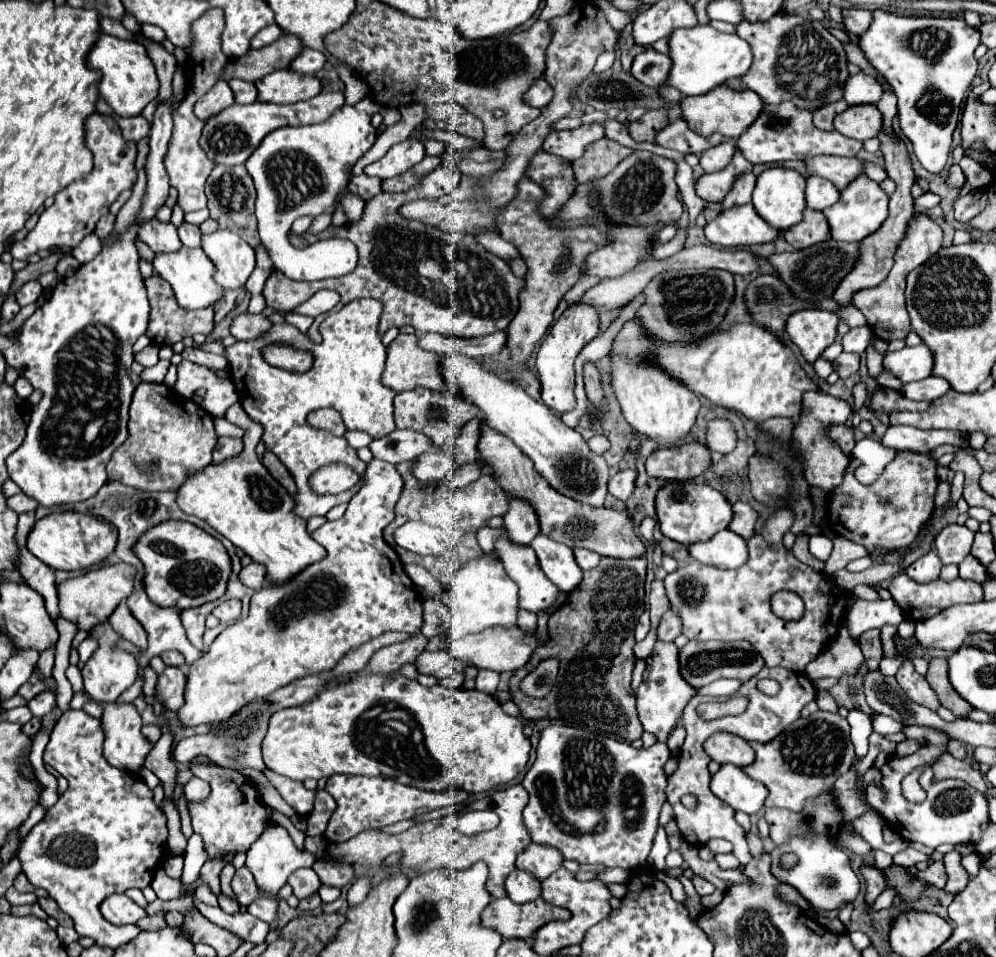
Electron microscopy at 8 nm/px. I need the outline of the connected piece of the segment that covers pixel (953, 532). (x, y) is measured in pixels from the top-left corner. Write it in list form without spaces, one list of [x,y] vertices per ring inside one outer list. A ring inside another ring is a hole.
[[[947,524],[947,528],[943,528],[939,536],[935,536],[933,546],[937,548],[943,564],[959,564],[969,554],[973,536],[975,534],[967,526]]]

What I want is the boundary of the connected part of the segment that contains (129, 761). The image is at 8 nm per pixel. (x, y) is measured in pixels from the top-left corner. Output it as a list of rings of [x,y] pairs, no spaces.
[[[105,702],[105,712],[103,712],[103,728],[105,728],[105,758],[111,762],[115,768],[123,772],[137,774],[145,766],[147,754],[153,750],[155,742],[149,742],[141,734],[141,716],[135,710],[133,704],[115,704],[115,702]]]

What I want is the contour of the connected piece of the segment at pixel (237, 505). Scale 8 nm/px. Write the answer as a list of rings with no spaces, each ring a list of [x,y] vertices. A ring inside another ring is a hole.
[[[239,402],[227,410],[225,418],[247,430],[243,436],[243,452],[233,460],[223,460],[219,464],[211,462],[209,468],[203,468],[203,472],[189,476],[177,490],[177,506],[185,514],[205,520],[255,562],[263,564],[267,568],[269,584],[287,582],[305,566],[321,560],[327,552],[309,536],[307,520],[293,514],[293,498],[257,458],[255,446],[261,440],[263,426],[249,420]]]

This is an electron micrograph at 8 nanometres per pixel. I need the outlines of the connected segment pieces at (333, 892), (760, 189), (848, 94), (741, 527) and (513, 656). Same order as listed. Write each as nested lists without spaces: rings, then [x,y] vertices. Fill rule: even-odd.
[[[321,884],[321,888],[319,888],[319,898],[321,898],[321,902],[333,902],[333,900],[337,900],[339,898],[339,894],[341,894],[341,888],[335,888],[335,886],[327,886],[327,884]]]
[[[789,168],[765,170],[763,174],[757,176],[757,186],[753,190],[753,206],[755,206],[757,214],[779,230],[787,230],[791,226],[799,224],[803,218],[803,210],[807,208],[805,182],[807,182],[807,178],[803,174],[799,174],[797,170],[789,170]]]
[[[859,72],[855,76],[849,76],[843,98],[849,106],[855,106],[855,104],[877,104],[881,96],[883,96],[883,88],[879,86],[879,82]]]
[[[743,502],[733,504],[733,514],[735,516],[733,516],[733,522],[729,524],[729,530],[743,536],[745,540],[749,540],[755,534],[755,522],[757,522],[759,514],[749,504],[743,504]]]
[[[491,628],[491,630],[477,632],[477,634],[465,634],[465,636],[457,638],[455,642],[451,640],[447,644],[447,652],[451,654],[451,658],[473,664],[475,668],[487,668],[487,670],[495,670],[495,672],[509,672],[509,670],[513,672],[513,670],[525,666],[535,648],[537,648],[537,638],[527,636],[519,628],[513,628],[513,630]]]

